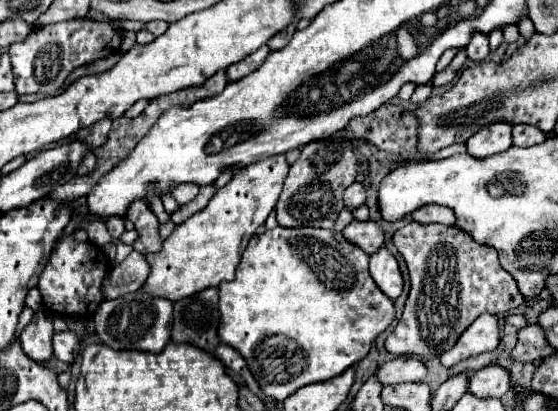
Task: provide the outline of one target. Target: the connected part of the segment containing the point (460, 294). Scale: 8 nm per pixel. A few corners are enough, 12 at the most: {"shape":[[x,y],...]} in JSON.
{"shape":[[458,227],[396,231],[412,287],[386,339],[434,359],[478,315],[524,303]]}

